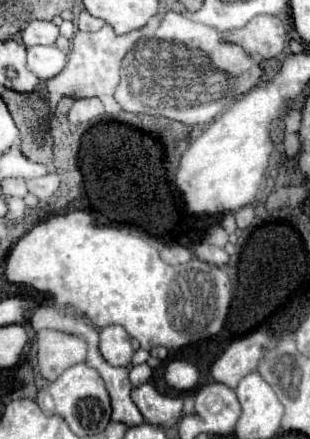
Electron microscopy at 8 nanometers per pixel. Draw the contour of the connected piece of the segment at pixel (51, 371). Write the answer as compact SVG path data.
M39 330L37 332L37 360L39 374L47 382L53 382L67 370L67 366L85 362L87 342L75 338L73 334L59 330Z

